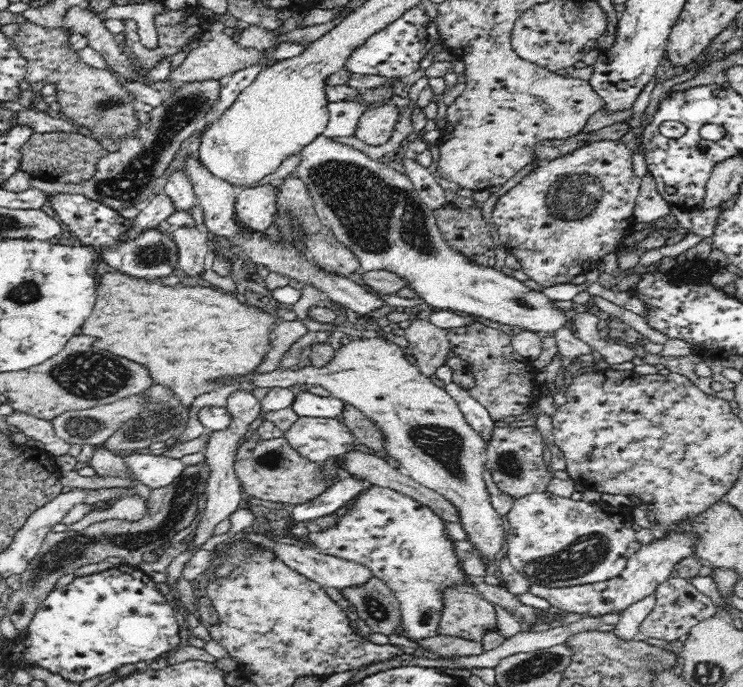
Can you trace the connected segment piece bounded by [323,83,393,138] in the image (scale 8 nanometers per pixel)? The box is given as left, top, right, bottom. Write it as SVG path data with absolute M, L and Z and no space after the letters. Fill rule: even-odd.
M386 83L376 88L358 90L360 94L354 100L329 102L329 121L323 135L328 138L355 136L360 116L370 107L374 107L376 102L390 101L392 87Z

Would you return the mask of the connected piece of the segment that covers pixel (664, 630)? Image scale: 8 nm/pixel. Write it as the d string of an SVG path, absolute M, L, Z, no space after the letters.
M671 576L668 580L661 582L654 595L654 608L640 625L639 637L641 638L660 638L668 642L678 640L680 636L688 634L690 628L700 621L713 617L718 610L712 598L698 592L693 584L682 577Z

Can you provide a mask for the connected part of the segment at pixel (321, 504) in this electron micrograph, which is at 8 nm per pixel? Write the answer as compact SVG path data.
M344 474L326 492L318 494L316 498L312 498L304 504L291 507L288 514L295 523L331 515L364 490L362 488L363 481L349 474Z

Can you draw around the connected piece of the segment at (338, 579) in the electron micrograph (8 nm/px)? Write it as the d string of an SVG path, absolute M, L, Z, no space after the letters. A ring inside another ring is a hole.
M250 533L243 538L252 545L258 545L258 549L262 547L264 551L272 551L275 558L281 560L286 566L289 566L292 570L295 570L298 574L304 575L308 580L317 582L322 587L330 588L348 588L364 584L370 577L373 576L371 570L362 565L355 563L354 561L344 560L340 557L321 554L312 547L301 548L290 544L281 544L280 542L274 542L272 539L266 537L263 533Z

